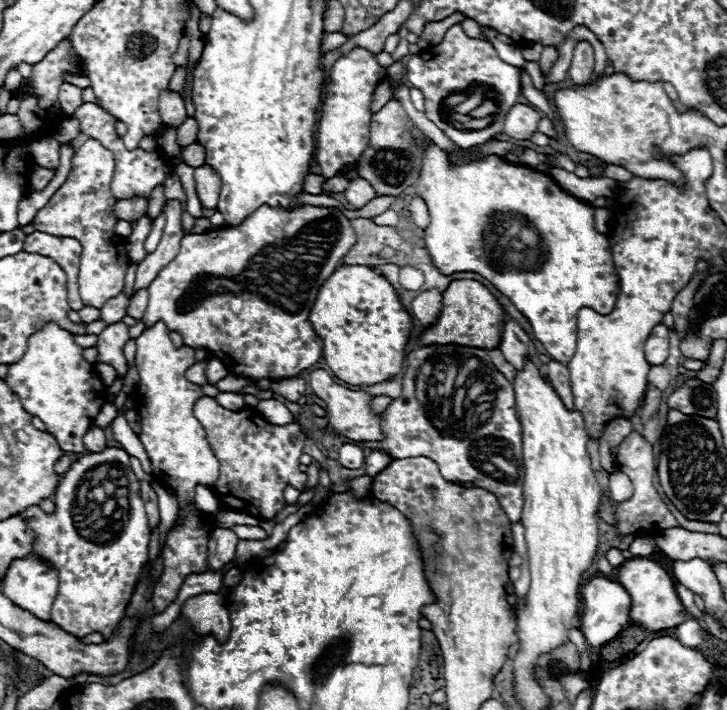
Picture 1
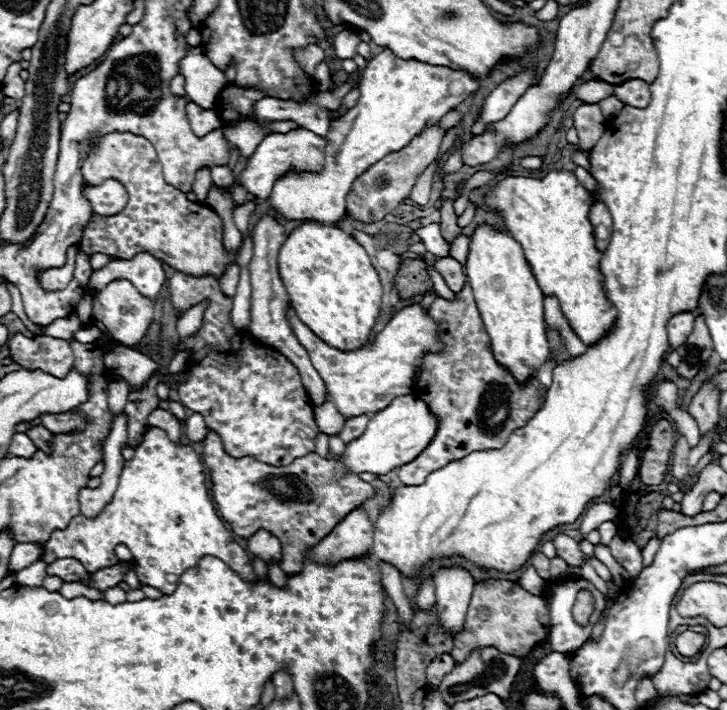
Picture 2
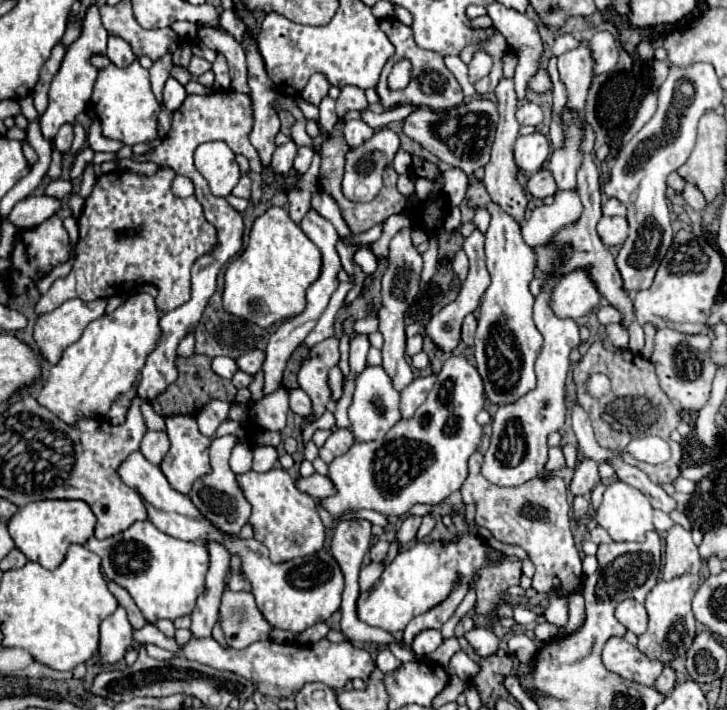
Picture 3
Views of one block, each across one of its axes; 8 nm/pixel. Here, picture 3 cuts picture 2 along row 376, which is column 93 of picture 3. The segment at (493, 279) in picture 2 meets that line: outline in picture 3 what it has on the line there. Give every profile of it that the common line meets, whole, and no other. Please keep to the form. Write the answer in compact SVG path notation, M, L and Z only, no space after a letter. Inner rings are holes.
M40 500L20 508L8 520L8 532L16 548L22 551L29 561L54 570L64 560L70 544L86 544L86 540L94 534L94 524L96 516L90 512L90 506L82 504L80 500Z

